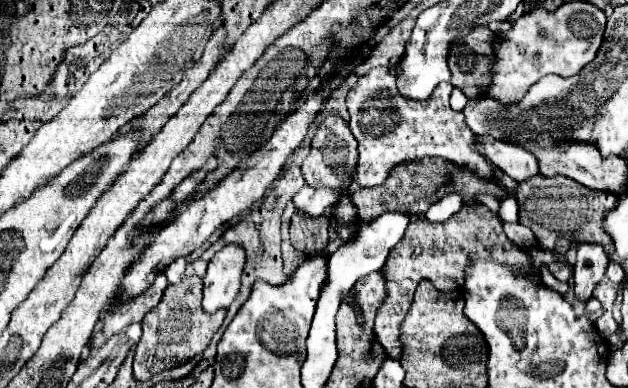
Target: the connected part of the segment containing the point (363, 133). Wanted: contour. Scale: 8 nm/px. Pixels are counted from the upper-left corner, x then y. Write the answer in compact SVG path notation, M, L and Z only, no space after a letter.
M398 66L392 68L372 68L366 76L362 76L354 88L348 92L346 104L348 104L348 112L350 112L350 130L354 132L354 138L358 140L358 170L354 174L354 182L358 186L378 186L380 182L384 182L388 178L388 174L404 162L414 162L414 160L422 160L426 156L440 156L444 160L450 160L454 164L466 164L470 170L474 170L480 176L492 176L492 166L488 164L488 160L474 148L474 134L472 130L466 126L464 116L460 112L454 112L450 108L450 92L452 92L452 84L450 82L442 82L432 98L428 102L412 102L412 100L404 100L398 90L396 90L396 72Z

